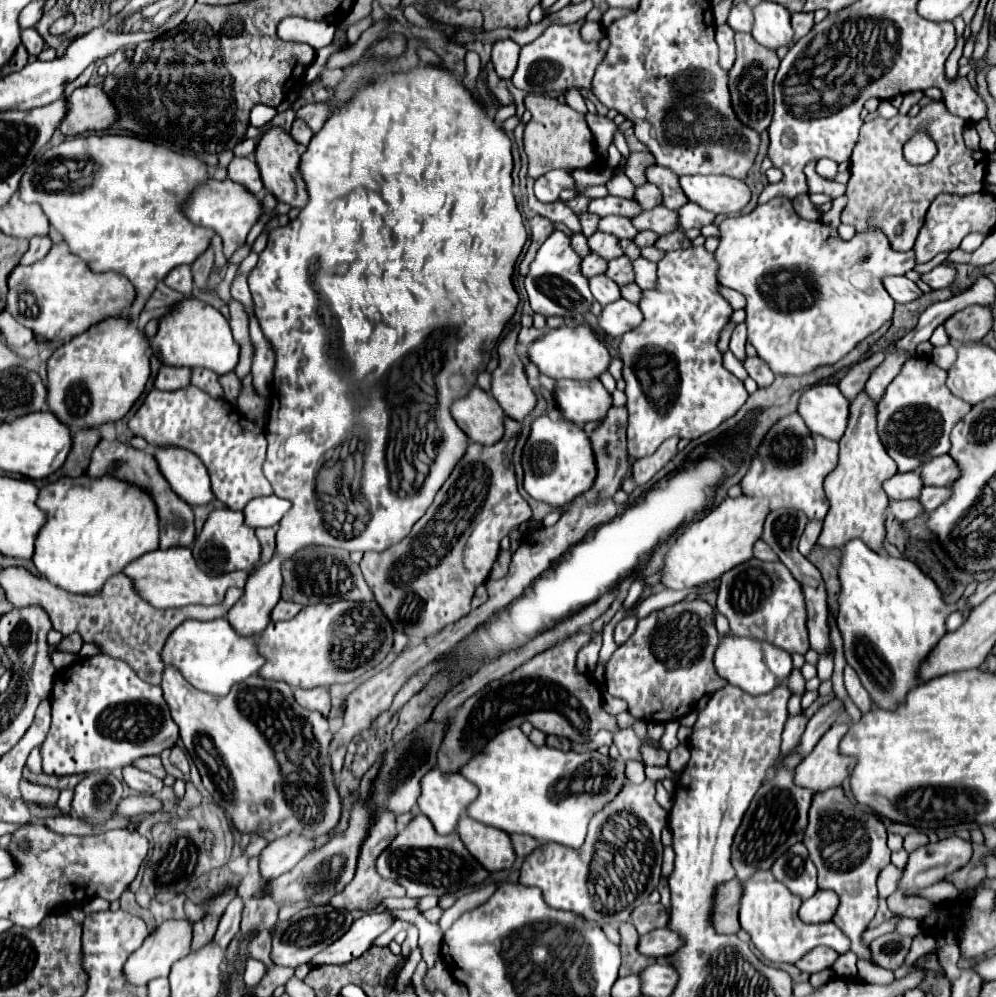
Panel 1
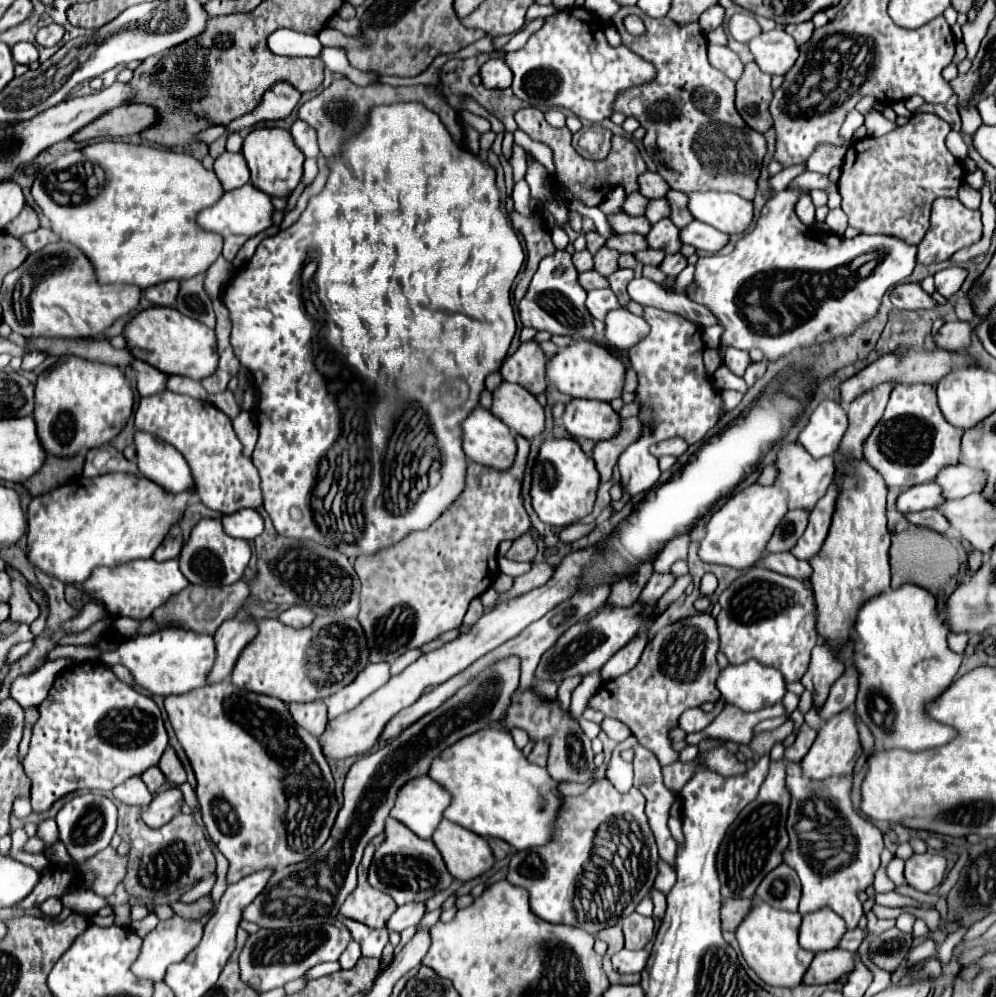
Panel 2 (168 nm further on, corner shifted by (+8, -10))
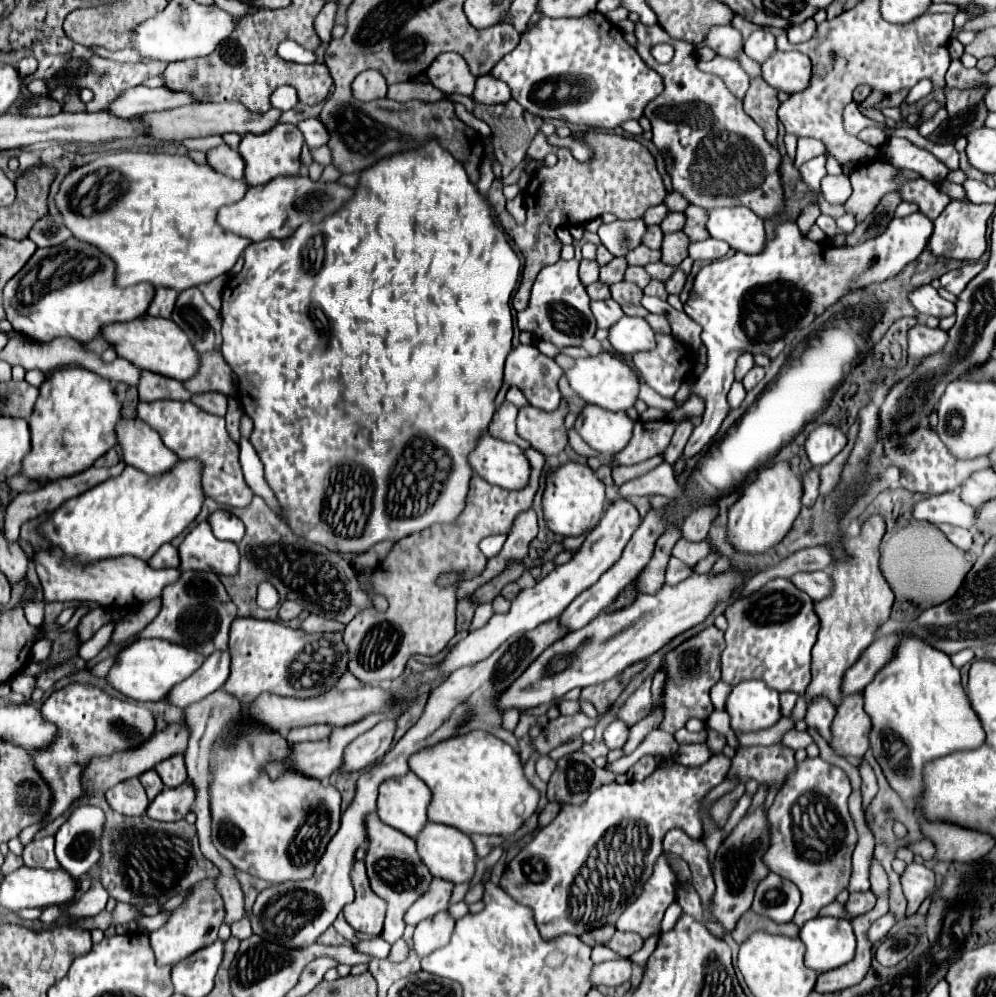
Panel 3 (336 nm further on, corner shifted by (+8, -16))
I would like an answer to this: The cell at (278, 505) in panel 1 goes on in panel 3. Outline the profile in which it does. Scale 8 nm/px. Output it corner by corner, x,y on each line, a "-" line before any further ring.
216,510
208,516
208,524
218,540
230,540
230,542
240,542
244,536
244,524
240,518
226,510

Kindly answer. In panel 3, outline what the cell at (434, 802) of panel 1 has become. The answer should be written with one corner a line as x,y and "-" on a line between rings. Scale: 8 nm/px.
412,772
386,780
378,794
378,816
384,824
414,838
428,822
426,808
432,800
430,788

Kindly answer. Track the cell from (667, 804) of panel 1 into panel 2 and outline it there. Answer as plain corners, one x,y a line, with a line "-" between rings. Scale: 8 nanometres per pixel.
636,744
634,748
634,786
644,794
646,798
646,816
652,828
652,834
656,838
660,858
674,866
674,854
676,854
676,840
670,834
668,828
668,812
674,804
676,796
672,790
664,786
662,778
662,766
650,750
642,748
642,744

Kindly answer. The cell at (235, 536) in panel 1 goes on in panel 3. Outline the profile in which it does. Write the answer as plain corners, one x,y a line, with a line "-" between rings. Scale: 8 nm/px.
200,522
180,544
180,570
212,570
232,576
238,572
240,552
234,542
222,542
212,536
210,524

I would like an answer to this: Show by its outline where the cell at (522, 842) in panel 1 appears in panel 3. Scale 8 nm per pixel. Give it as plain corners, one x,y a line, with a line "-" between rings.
470,836
470,838
472,838
472,842
474,842
474,848
476,848
478,858
488,856
494,846
504,844
504,838
502,838
502,836

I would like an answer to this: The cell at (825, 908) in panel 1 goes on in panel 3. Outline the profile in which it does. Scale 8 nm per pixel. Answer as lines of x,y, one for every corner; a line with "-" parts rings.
814,918
808,920
800,930
800,940
806,946
806,964
818,974
844,966
854,958
856,952
856,936
846,918

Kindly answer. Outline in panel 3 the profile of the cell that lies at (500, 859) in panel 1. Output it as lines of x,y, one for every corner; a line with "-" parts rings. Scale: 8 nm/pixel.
428,822
426,828
422,828
422,832
416,836
416,844
418,844
418,854
422,856
422,864
426,864
426,868
430,868
432,876
450,880
454,884
466,882
474,876
476,852
474,852
474,844
472,844
470,836
466,836
464,832
450,828
446,824

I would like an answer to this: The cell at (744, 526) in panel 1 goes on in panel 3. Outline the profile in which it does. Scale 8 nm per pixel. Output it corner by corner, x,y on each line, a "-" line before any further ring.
776,462
756,476
728,512
728,540
742,552
764,552
778,544
792,528
802,504
802,476
792,470
790,462

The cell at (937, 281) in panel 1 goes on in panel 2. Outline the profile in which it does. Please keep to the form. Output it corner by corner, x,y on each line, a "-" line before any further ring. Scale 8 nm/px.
952,266
952,268
946,268
946,270
940,270
934,274
934,282
936,282
936,290
944,296
944,298
950,298
952,294
956,294
962,286
966,278
966,270
964,268
958,268
958,266

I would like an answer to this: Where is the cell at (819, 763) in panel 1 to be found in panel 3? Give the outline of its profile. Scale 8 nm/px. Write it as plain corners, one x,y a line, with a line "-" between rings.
862,692
850,694
840,704
832,722
832,744
838,756
864,756
870,746
870,716
864,712

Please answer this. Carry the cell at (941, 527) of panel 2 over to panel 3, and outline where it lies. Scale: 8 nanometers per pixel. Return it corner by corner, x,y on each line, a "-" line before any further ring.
938,524
938,528
944,532
944,536
958,548
962,550
970,550
972,548
972,532
958,528
958,526
950,526
950,524

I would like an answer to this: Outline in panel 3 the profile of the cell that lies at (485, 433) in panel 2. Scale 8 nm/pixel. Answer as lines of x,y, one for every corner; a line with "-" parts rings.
482,434
476,450
470,454
472,470
488,484
518,490
530,480
530,464
524,450
512,442
494,440
490,434

